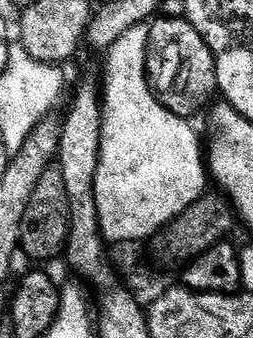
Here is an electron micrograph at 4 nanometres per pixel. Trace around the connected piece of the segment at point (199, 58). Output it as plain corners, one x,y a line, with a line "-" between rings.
184,16
160,17
149,25
145,76
151,79
151,88
157,96
157,102
168,113
193,119
197,111
212,99
213,93
215,97
218,92
215,59
203,35
199,35
197,28

